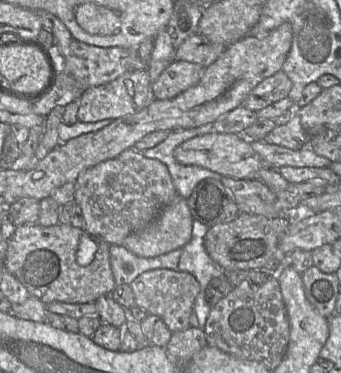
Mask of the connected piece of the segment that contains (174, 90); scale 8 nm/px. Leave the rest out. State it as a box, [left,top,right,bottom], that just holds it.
[152,61,204,99]

